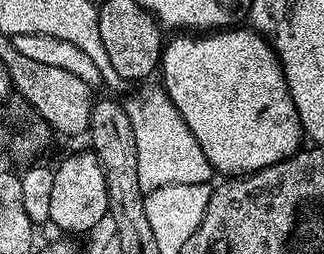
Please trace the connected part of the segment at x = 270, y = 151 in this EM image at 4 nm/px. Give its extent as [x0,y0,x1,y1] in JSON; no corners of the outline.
[158,27,302,179]

